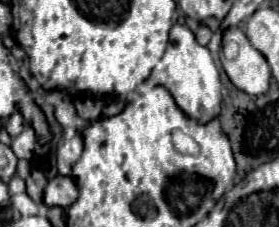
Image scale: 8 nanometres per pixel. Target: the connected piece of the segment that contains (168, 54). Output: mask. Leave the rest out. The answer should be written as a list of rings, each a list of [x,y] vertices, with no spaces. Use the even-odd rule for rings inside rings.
[[[173,25],[169,35],[169,45],[165,51],[165,69],[167,81],[165,89],[175,99],[177,107],[197,123],[209,123],[221,115],[221,81],[219,67],[213,61],[207,47],[197,45],[193,33],[183,25]]]

